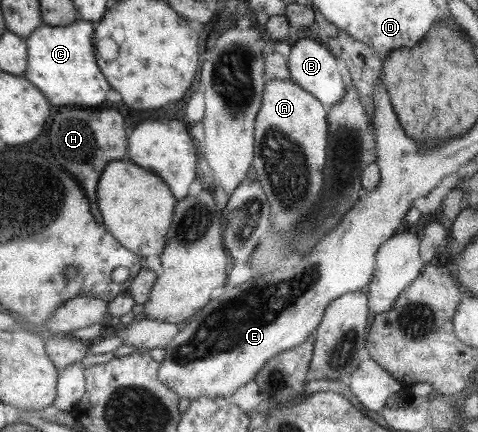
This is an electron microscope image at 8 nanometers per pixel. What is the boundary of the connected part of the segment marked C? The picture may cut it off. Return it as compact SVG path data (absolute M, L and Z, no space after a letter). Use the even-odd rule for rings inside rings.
M79 18L69 25L42 25L26 36L27 62L23 76L37 84L37 88L41 88L45 96L49 96L49 104L97 106L105 100L109 86L95 64L91 36L93 26Z

